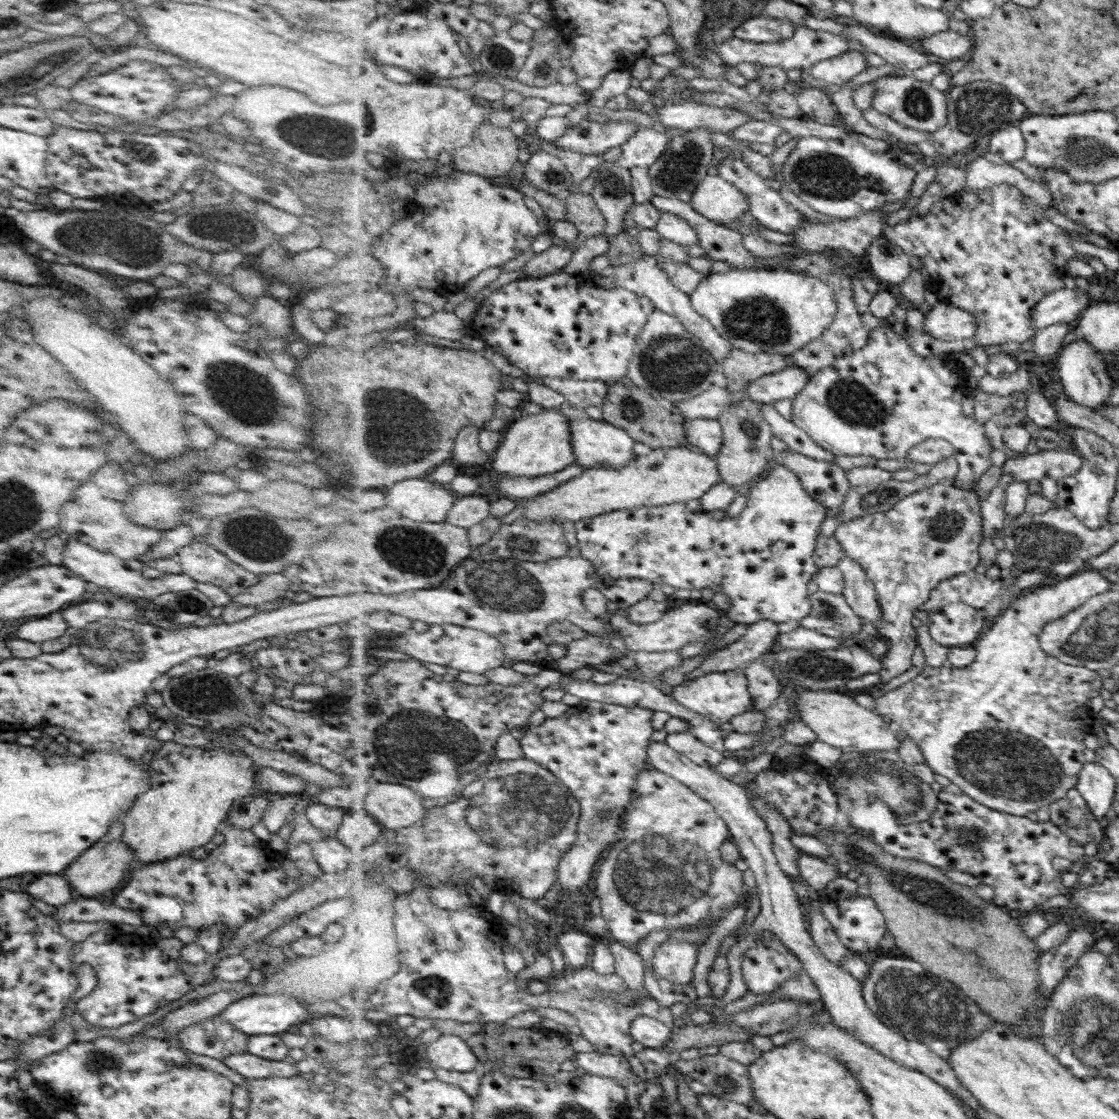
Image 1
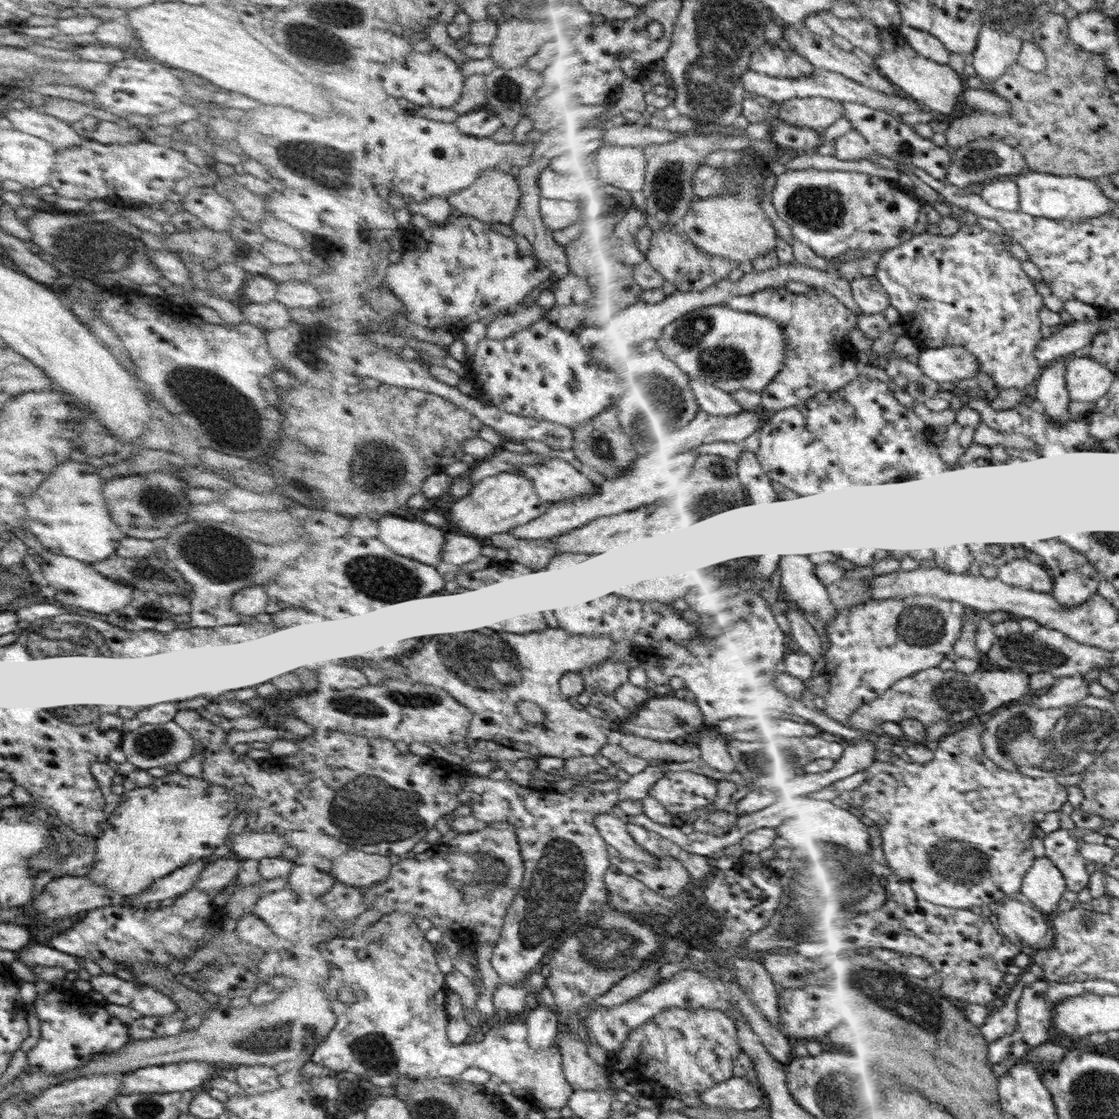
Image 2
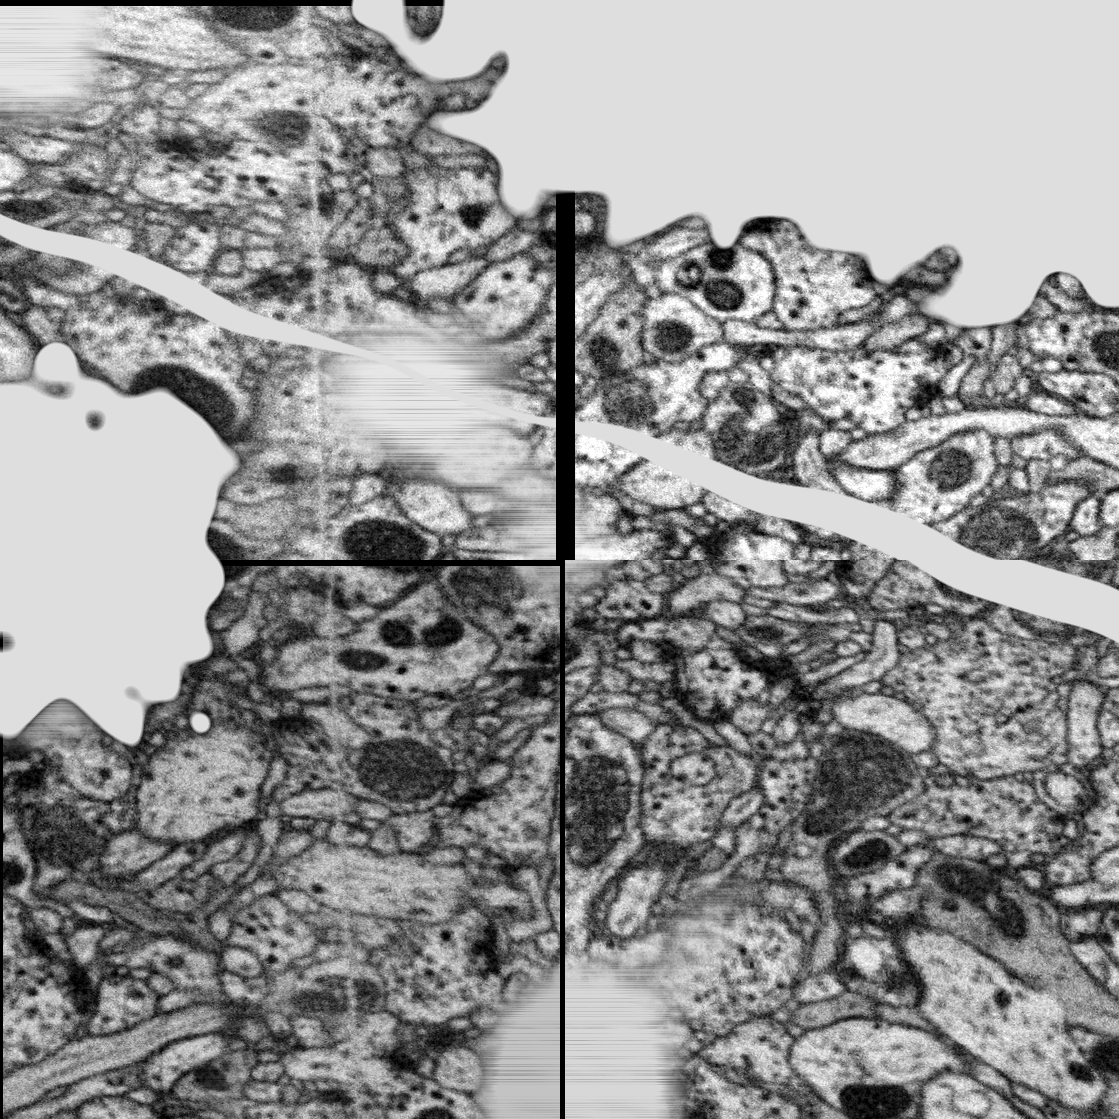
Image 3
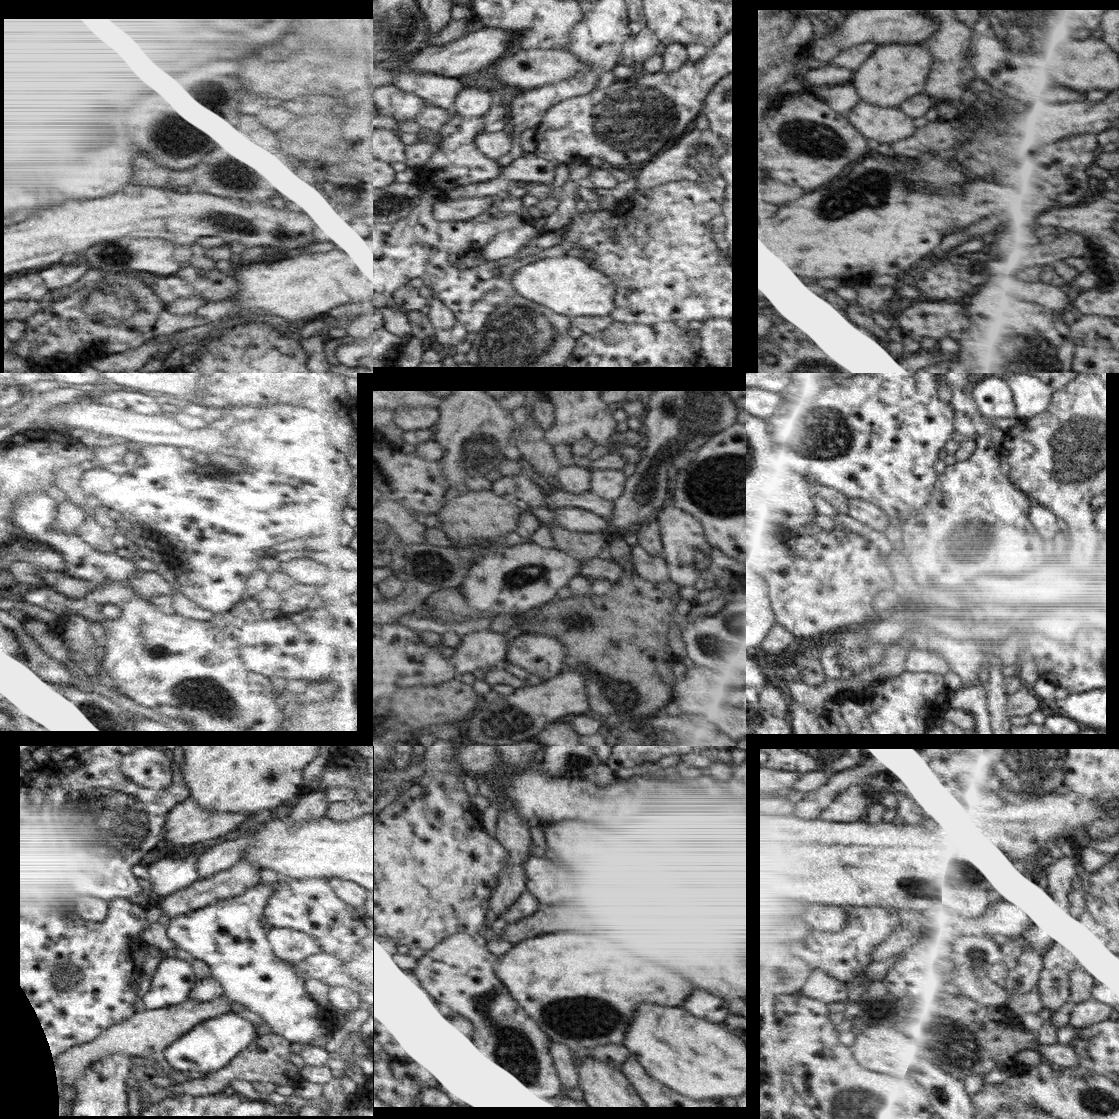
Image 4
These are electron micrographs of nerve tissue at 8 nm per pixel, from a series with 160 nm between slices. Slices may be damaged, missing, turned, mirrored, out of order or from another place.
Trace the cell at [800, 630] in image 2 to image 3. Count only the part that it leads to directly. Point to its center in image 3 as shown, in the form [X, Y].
[810, 467]

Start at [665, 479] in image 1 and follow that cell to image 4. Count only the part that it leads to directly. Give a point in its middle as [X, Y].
[1086, 64]

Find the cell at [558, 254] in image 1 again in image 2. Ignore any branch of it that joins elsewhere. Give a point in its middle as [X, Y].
[506, 326]

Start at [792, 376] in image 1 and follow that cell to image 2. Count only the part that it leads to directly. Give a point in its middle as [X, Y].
[654, 479]

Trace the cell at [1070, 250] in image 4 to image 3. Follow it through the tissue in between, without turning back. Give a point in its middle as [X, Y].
[513, 819]

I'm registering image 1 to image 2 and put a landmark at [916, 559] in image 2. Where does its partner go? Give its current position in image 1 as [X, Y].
[942, 457]

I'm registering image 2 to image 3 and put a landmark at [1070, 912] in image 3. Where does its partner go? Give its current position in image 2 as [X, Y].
[1011, 1046]

